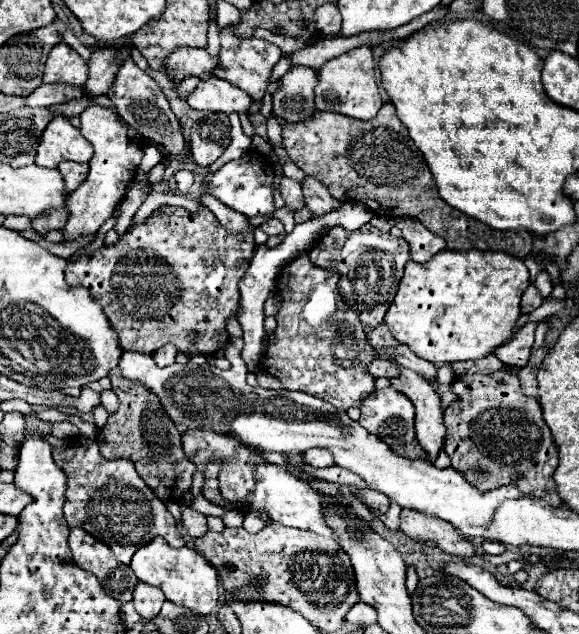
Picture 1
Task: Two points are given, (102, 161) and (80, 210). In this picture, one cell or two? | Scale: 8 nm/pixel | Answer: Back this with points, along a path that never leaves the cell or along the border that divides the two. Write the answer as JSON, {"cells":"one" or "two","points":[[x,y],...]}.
{"cells":"one","points":[[91,184]]}

